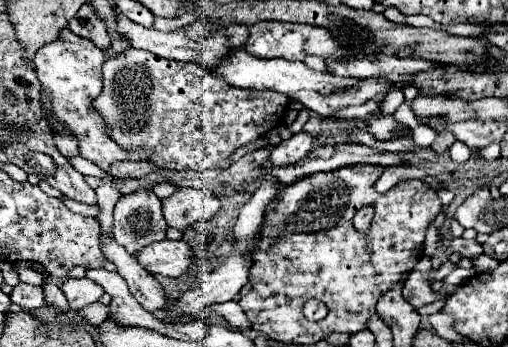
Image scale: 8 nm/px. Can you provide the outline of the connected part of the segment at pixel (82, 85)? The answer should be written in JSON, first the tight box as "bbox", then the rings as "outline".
{"bbox":[34,28,152,170],"outline":[[[64,28],[56,42],[50,42],[42,46],[34,56],[36,74],[42,82],[42,92],[50,98],[50,108],[42,104],[42,114],[54,126],[56,122],[62,124],[70,134],[76,136],[80,146],[80,156],[94,162],[102,170],[108,170],[112,164],[122,160],[148,160],[152,156],[152,150],[148,148],[134,148],[124,150],[120,144],[116,144],[110,138],[106,120],[102,114],[92,106],[94,98],[102,94],[102,64],[106,62],[104,50],[98,50],[98,46],[86,38],[76,36],[72,30]]]}

